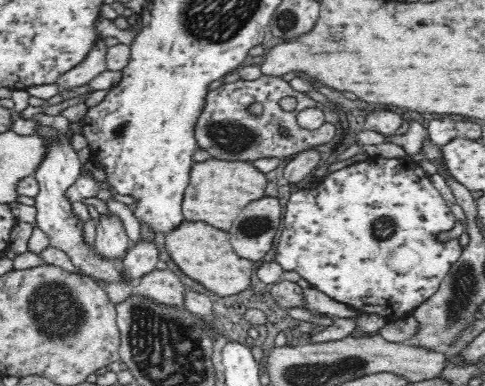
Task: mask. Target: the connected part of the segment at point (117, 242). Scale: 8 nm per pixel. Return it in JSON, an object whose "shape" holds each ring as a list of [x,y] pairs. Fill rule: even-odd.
{"shape":[[[108,209],[99,215],[93,244],[99,255],[109,259],[124,257],[130,247],[130,240],[122,220]]]}

